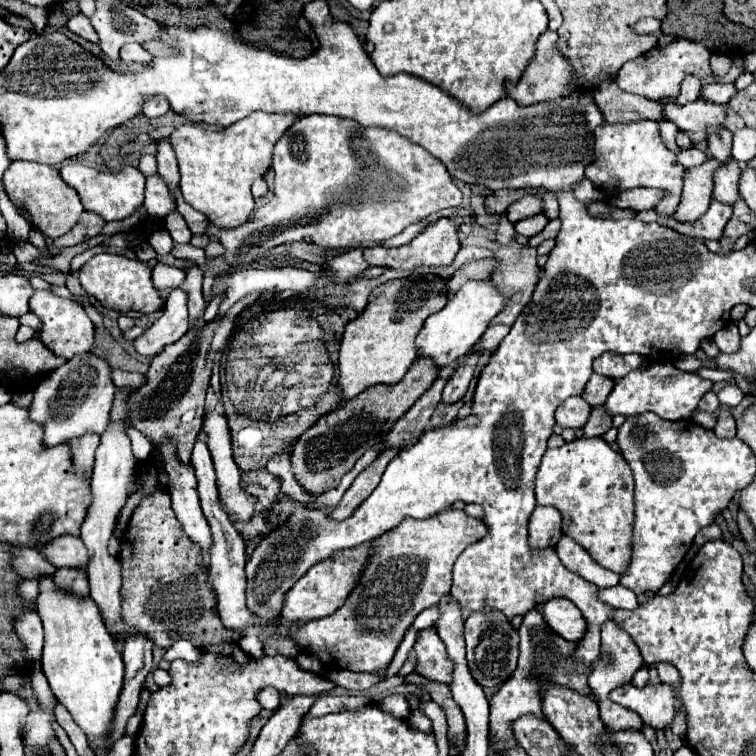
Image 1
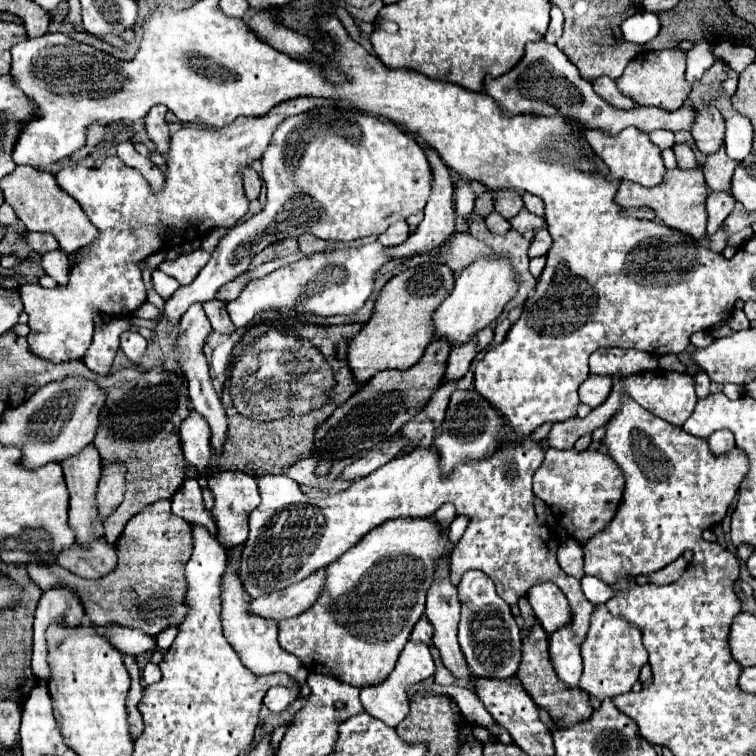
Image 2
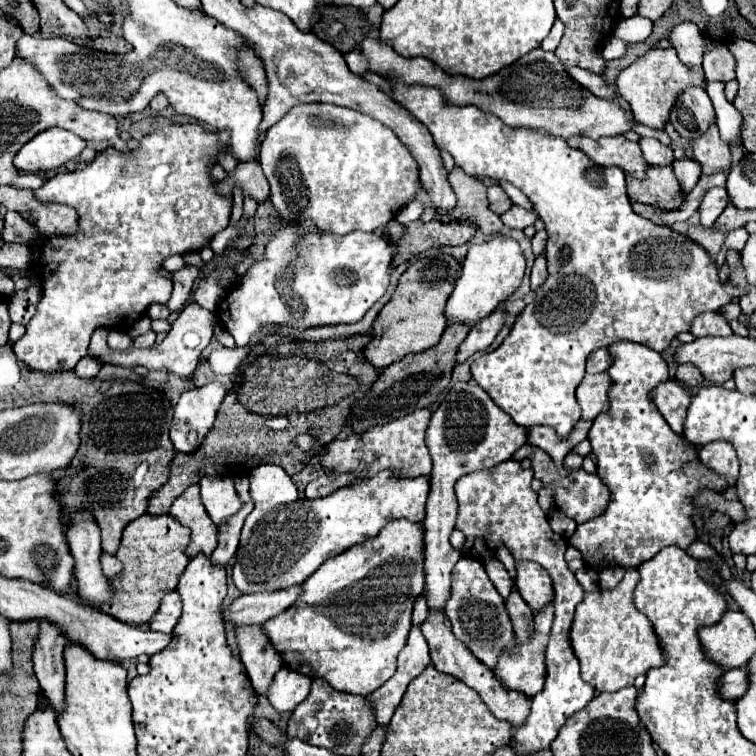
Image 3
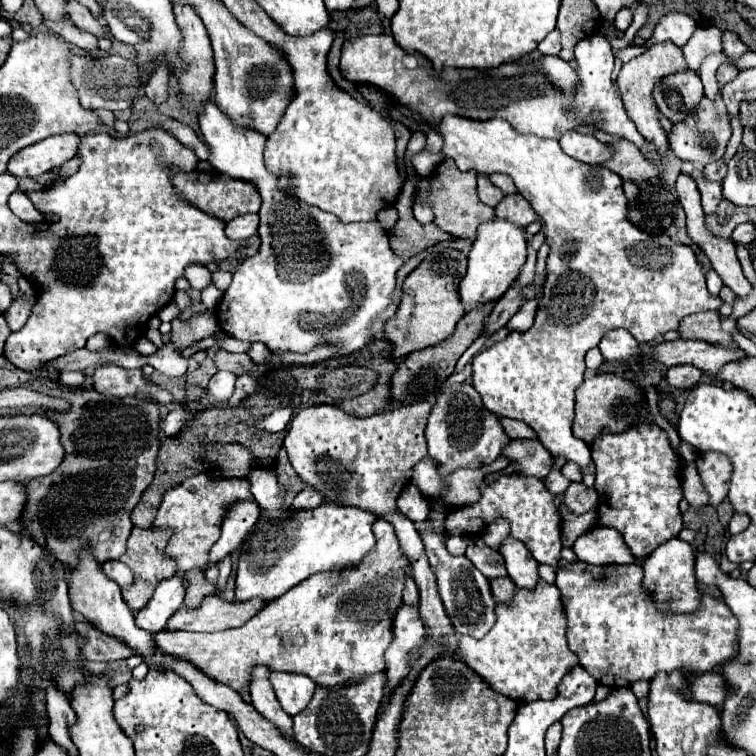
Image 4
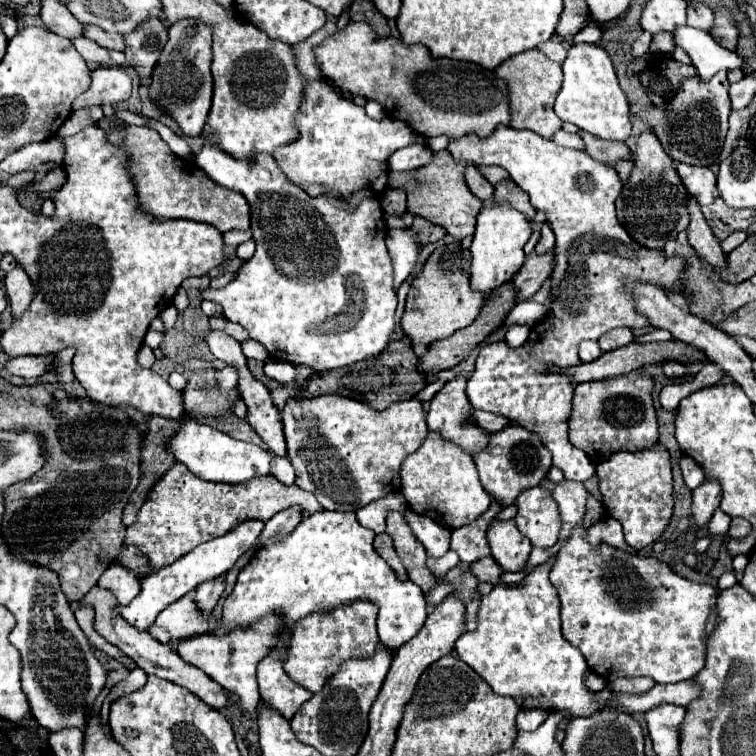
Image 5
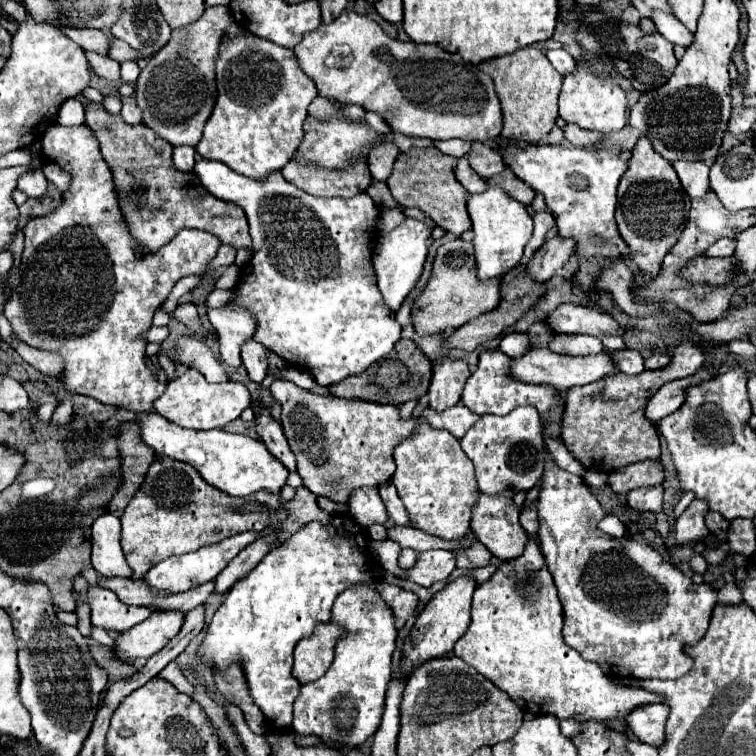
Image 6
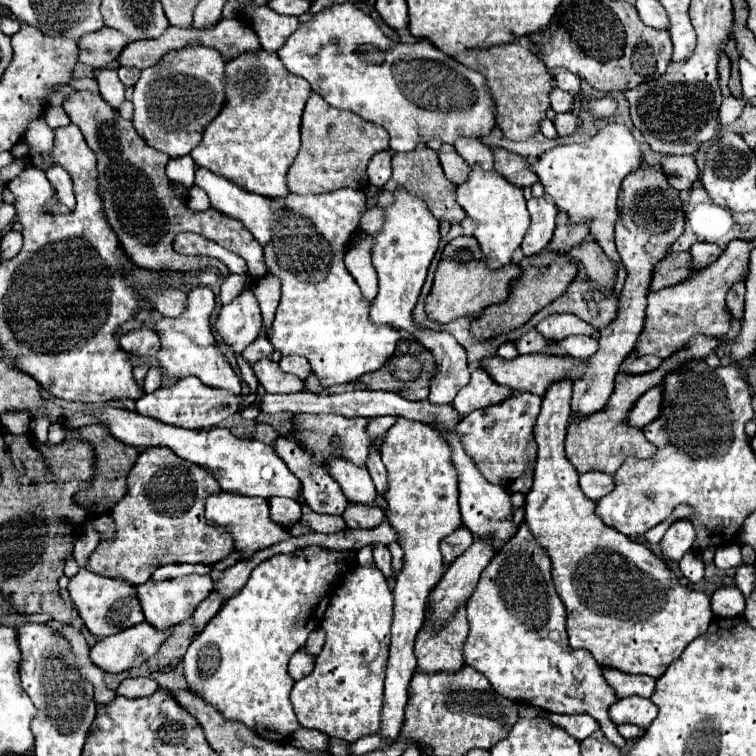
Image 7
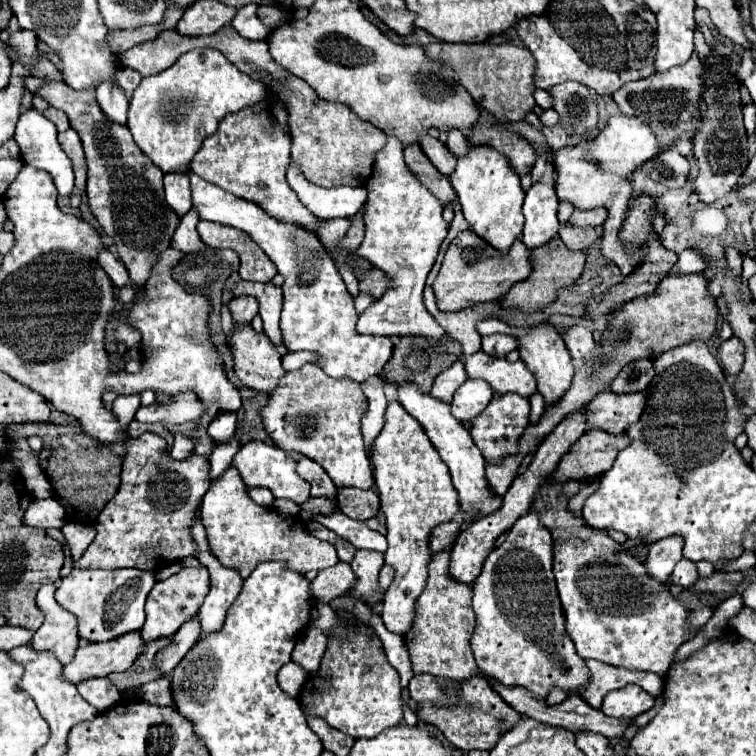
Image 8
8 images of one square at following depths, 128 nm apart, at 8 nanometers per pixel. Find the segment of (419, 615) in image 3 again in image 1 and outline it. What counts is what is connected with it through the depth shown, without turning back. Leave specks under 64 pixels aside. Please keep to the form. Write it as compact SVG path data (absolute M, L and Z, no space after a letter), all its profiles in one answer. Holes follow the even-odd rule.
M422 630L414 644L414 652L418 658L416 672L420 676L436 682L444 682L444 684L452 682L454 662L450 660L446 646L436 634L436 630Z

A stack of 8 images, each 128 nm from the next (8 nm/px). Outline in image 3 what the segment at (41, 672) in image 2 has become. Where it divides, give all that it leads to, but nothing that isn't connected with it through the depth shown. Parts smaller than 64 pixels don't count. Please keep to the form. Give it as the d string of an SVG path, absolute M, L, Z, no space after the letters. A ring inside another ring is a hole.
M42 620L38 640L34 644L34 654L32 654L34 672L40 682L40 688L50 698L56 712L64 708L62 696L64 696L66 670L64 670L62 652L64 652L64 646L68 644L68 640L64 638L66 638L64 630L60 630L58 624Z

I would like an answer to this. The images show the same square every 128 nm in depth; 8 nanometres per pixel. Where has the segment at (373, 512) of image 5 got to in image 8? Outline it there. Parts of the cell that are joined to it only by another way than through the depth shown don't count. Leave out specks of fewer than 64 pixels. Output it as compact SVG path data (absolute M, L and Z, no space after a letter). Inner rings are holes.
M306 364L296 372L286 372L280 388L268 396L262 418L278 448L320 462L338 488L370 490L374 476L360 432L360 420L366 414L366 408L362 408L364 398L358 382L330 378L316 364Z

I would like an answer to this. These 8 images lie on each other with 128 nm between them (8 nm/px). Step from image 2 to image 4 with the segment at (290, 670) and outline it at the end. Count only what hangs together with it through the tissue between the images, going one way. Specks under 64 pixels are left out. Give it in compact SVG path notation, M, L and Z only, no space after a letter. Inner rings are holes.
M254 666L252 668L252 684L250 684L250 694L252 694L252 706L266 716L272 724L276 724L288 738L292 738L292 718L280 708L272 684L268 680L268 674L272 670L268 666Z

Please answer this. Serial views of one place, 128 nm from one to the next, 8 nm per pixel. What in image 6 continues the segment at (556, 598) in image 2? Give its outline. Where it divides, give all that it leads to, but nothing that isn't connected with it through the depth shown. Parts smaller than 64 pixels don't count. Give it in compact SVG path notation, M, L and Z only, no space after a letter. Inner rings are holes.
M480 494L478 502L474 506L470 528L474 530L478 540L492 552L492 556L496 556L502 562L508 562L508 560L514 560L514 558L522 556L522 552L528 544L528 534L524 532L524 528L520 528L518 514L520 514L520 508L504 496Z

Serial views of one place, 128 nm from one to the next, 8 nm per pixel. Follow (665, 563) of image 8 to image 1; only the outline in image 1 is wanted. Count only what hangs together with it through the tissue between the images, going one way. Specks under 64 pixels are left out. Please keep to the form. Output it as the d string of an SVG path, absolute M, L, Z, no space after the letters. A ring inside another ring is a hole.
M726 406L722 408L722 412L718 416L718 422L714 426L714 432L720 438L734 438L736 436L736 422L734 422L734 416L730 414L730 410Z

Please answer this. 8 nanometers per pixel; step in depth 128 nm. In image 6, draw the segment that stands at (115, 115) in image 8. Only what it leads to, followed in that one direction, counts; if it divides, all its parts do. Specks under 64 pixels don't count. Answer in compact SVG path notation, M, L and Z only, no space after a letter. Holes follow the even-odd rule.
M86 52L86 58L98 76L110 82L120 82L120 64L116 64L116 60L98 52Z

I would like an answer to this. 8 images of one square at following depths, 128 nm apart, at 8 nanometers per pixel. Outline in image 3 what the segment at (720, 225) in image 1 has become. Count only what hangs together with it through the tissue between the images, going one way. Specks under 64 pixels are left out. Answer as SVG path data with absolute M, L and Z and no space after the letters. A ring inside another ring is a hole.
M712 188L706 192L702 204L700 204L700 216L702 216L702 226L710 228L716 218L724 212L724 208L728 206L728 192L726 188Z

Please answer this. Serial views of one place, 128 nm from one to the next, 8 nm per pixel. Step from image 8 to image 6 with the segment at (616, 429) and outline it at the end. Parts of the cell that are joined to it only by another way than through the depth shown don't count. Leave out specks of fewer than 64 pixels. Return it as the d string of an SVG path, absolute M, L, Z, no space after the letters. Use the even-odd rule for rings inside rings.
M700 368L696 374L688 376L688 378L680 378L680 380L674 380L674 382L668 382L664 384L648 402L646 406L646 416L652 420L652 422L658 422L662 420L664 416L676 412L682 404L684 404L684 394L686 394L686 388L694 386L694 384L700 384L700 382L706 382L710 380L712 374L704 368Z

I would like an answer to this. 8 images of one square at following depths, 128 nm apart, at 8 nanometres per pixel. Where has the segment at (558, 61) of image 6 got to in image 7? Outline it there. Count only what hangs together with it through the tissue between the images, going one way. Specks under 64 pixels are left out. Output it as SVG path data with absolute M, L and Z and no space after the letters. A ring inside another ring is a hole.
M556 68L554 70L554 80L556 80L558 88L564 88L572 94L580 92L580 78L576 74L572 74L570 70L566 70L566 68Z

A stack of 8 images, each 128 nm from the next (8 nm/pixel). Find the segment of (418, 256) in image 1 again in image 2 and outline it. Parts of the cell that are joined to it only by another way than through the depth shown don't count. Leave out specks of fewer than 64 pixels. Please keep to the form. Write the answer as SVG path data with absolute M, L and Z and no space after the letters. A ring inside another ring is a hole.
M414 136L416 142L424 148L430 164L432 164L432 172L434 172L434 186L432 186L432 196L424 208L424 220L420 222L420 226L416 228L416 232L400 246L394 246L394 248L384 248L386 256L392 260L392 258L410 258L410 256L416 256L416 254L428 254L428 256L438 256L446 244L454 238L456 234L456 228L454 228L454 190L452 190L452 182L450 182L450 174L448 174L448 168L446 164L440 160L440 156L436 156L436 152L432 152L418 136Z

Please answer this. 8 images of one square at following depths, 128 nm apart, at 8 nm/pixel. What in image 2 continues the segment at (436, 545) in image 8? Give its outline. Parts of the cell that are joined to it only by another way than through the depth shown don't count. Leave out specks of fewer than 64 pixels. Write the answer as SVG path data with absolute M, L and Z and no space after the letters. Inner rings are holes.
M536 622L532 626L530 634L522 642L522 664L520 664L520 670L516 676L520 678L524 690L530 694L530 698L540 708L544 708L550 714L550 718L556 720L562 728L568 728L572 724L580 724L580 722L588 720L594 712L588 692L584 692L580 688L570 688L556 676L556 672L550 664L550 656L548 656L548 636L546 636L544 628L540 626L540 622Z

